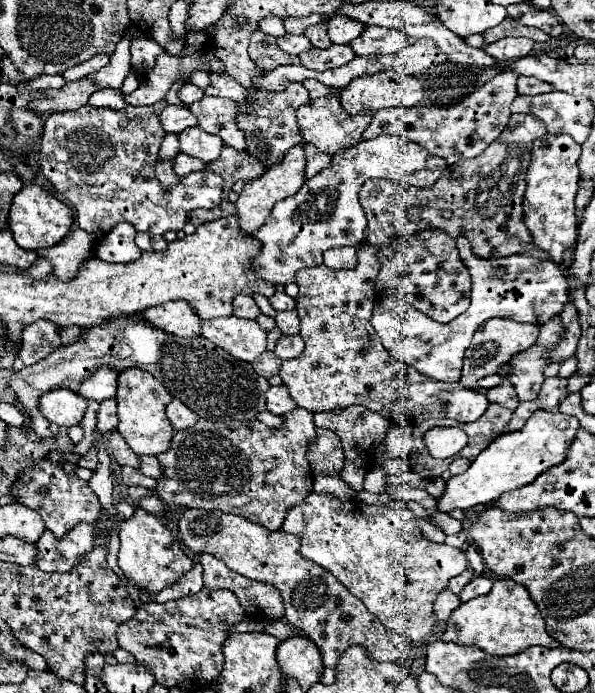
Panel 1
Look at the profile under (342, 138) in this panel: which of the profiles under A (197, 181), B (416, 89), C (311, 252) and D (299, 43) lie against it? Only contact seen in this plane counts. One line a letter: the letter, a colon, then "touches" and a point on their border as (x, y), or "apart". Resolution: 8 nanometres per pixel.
A: apart
B: touches (348, 112)
C: touches (346, 148)
D: apart

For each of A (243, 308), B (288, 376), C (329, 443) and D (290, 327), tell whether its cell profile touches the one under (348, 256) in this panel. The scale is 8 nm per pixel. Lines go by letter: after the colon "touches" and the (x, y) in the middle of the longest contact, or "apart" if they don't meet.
A: apart
B: touches (344, 269)
C: apart
D: apart

